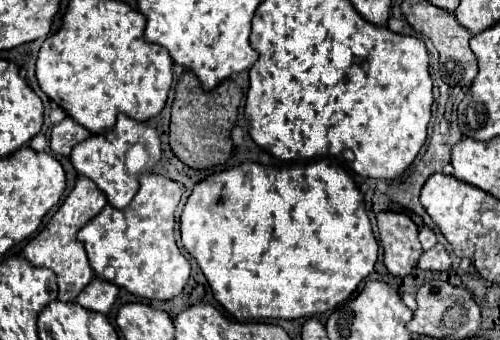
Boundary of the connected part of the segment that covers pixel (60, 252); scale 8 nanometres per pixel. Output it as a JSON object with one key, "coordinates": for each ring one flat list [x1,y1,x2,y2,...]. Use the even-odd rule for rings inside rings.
{"coordinates":[[79,178,75,188,71,190,71,194,67,196,67,200,61,204,61,208,51,216,49,224,33,238,27,242,27,246,23,248,23,256,33,264,33,266,43,266,43,268,51,268,57,274,57,284,59,284,59,300,63,302,73,302,79,292,83,290,83,286,89,284,89,280,95,276,89,260,87,260,87,252,83,248,83,244,77,242,77,232,91,220,95,218,107,204,107,196,97,188,95,182,91,182,89,178]]}

